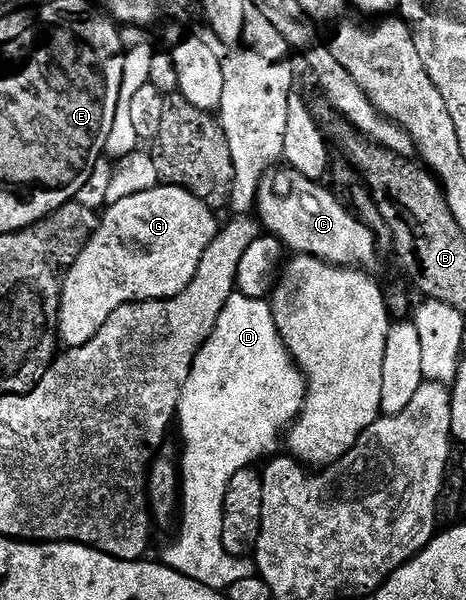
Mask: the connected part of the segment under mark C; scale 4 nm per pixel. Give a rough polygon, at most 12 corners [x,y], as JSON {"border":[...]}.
{"border":[[263,174],[256,216],[283,249],[373,269],[374,235],[325,183]]}

